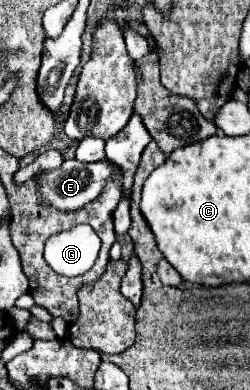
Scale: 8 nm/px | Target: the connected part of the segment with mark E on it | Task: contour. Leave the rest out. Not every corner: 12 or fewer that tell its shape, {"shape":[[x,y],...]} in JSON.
{"shape":[[65,159],[37,175],[45,203],[75,211],[125,171]]}

